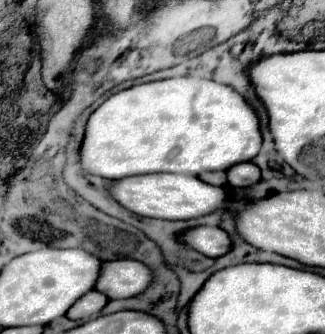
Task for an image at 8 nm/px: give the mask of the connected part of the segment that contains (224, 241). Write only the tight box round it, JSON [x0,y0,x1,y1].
[178,226,230,258]

